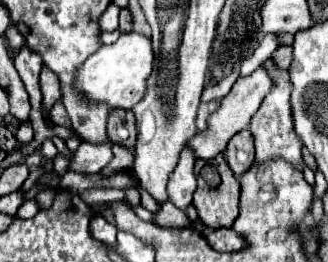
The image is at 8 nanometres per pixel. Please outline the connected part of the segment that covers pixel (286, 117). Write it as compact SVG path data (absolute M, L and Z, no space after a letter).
M266 59L262 63L262 67L268 71L274 87L268 93L268 97L264 97L260 109L254 113L254 117L250 121L250 131L252 131L254 141L256 141L256 163L264 163L266 159L272 159L272 157L284 157L286 161L294 163L294 167L302 169L302 165L304 165L304 159L302 159L302 141L298 139L298 135L294 131L292 107L290 107L292 83L290 83L288 71L280 69L272 59Z

